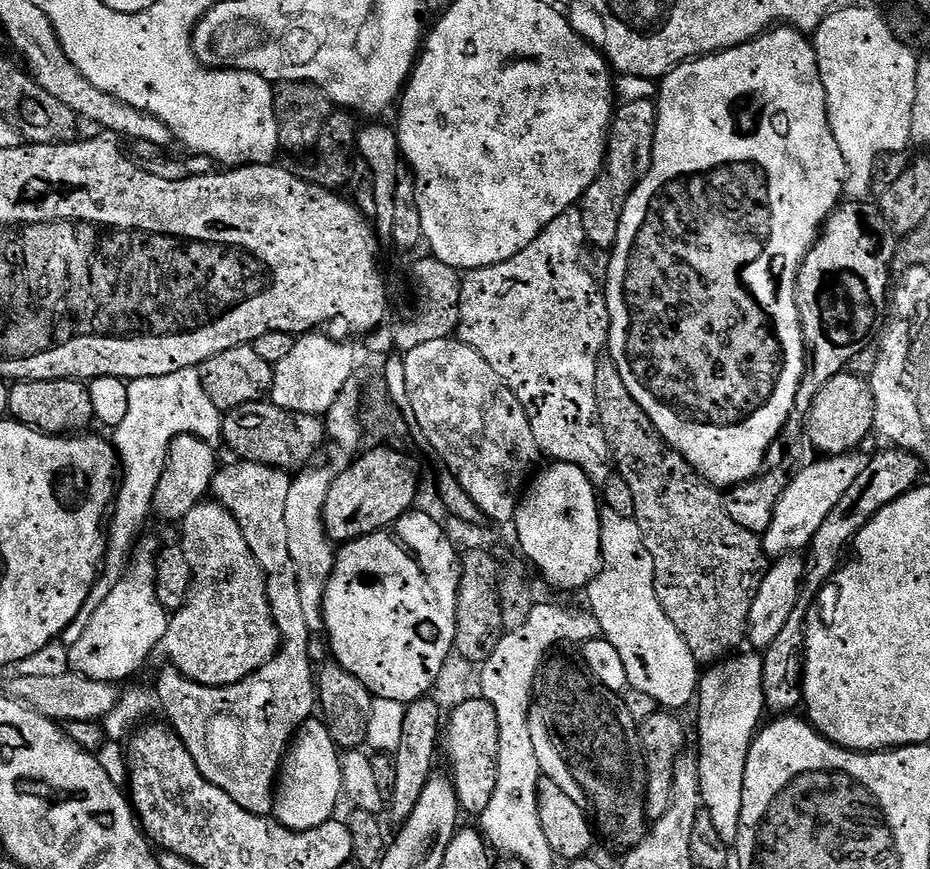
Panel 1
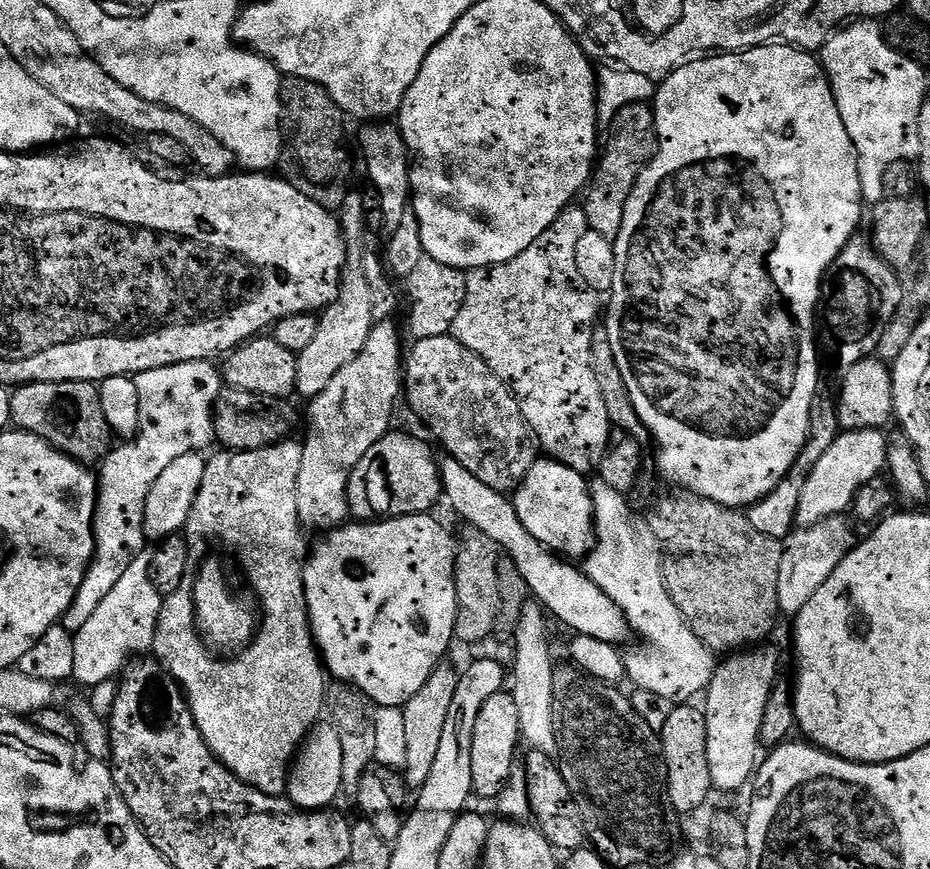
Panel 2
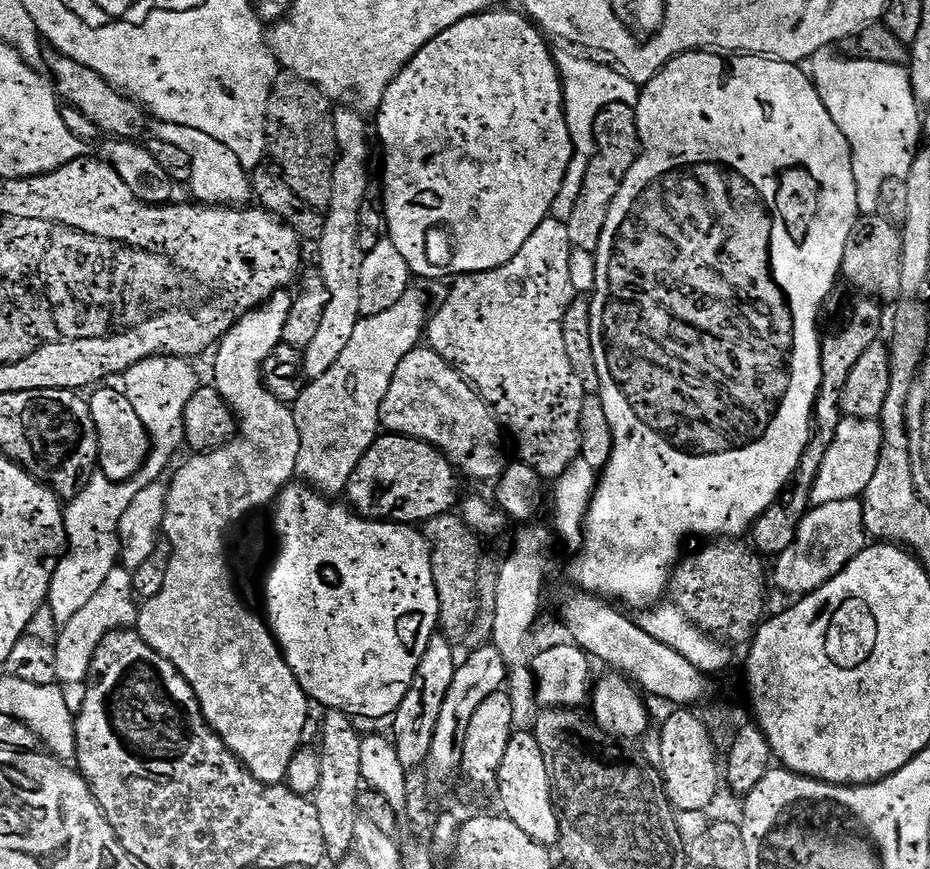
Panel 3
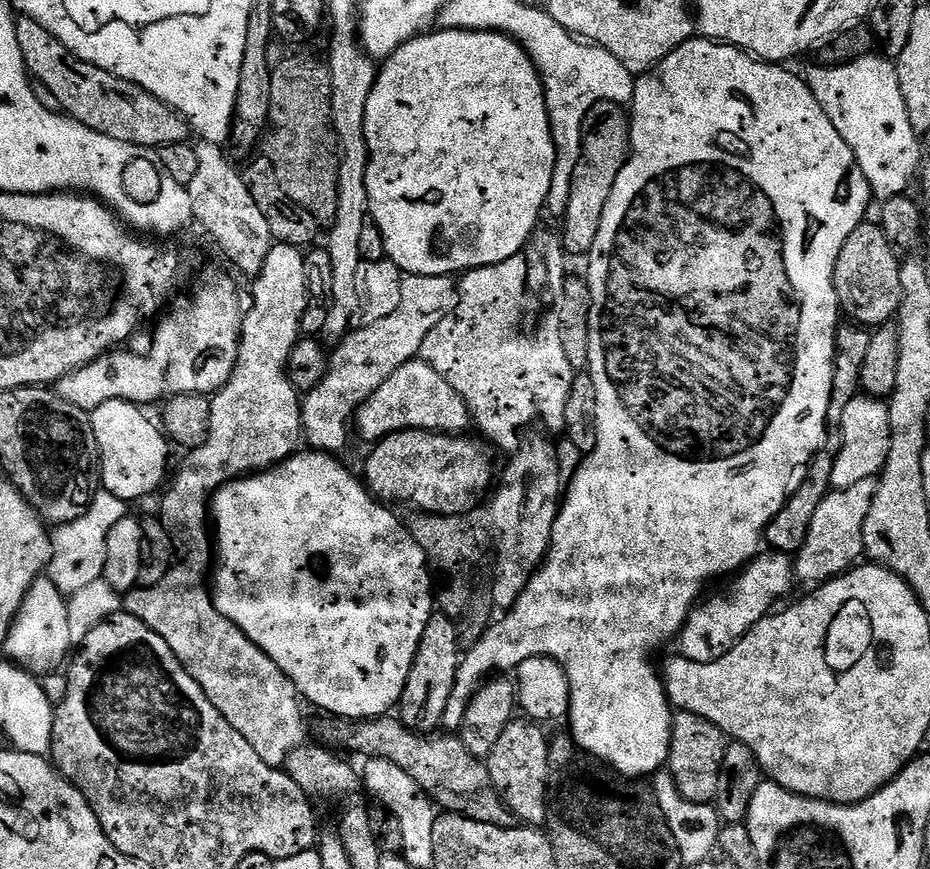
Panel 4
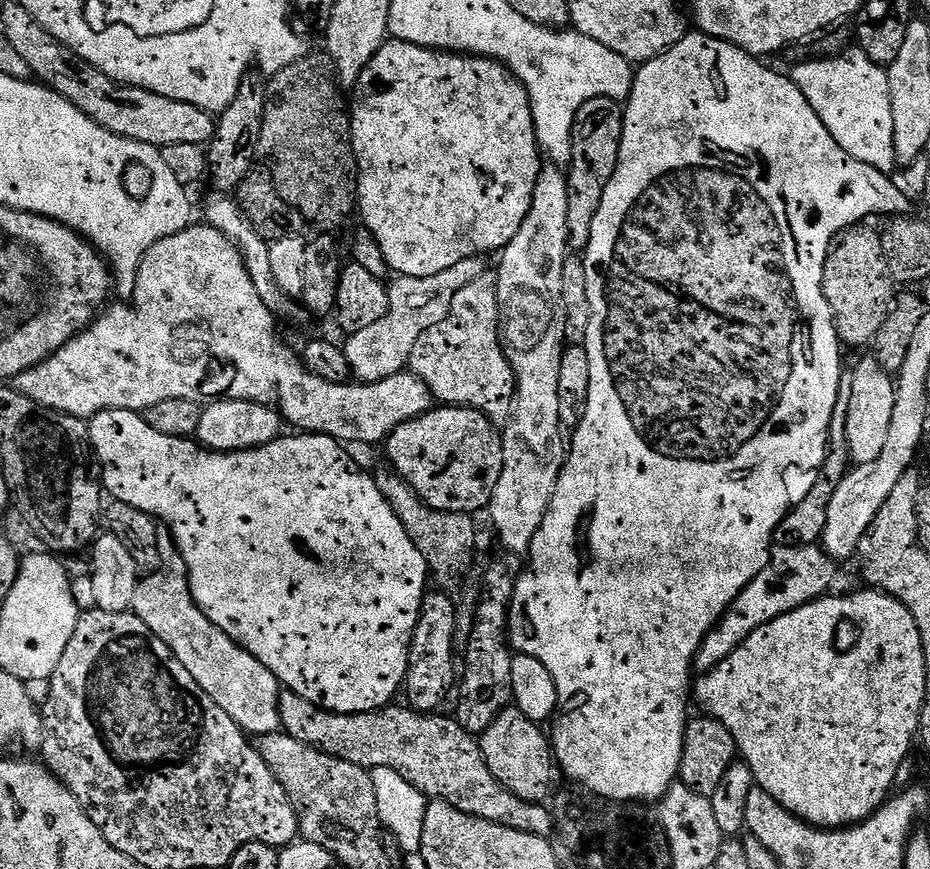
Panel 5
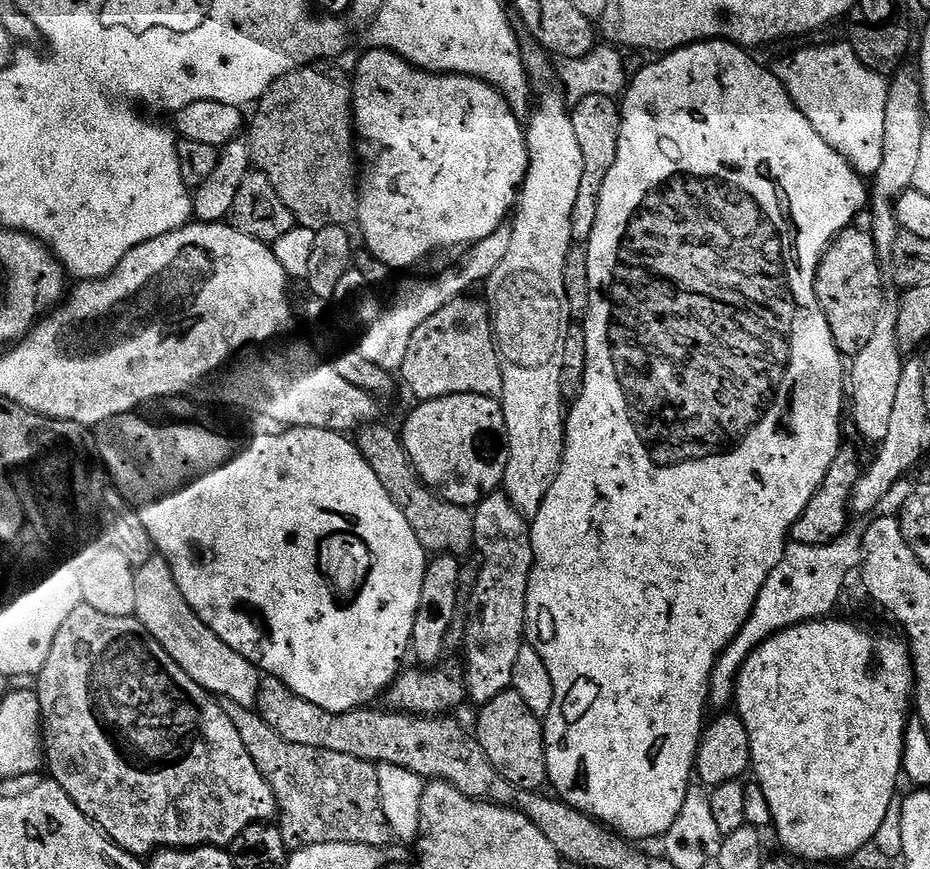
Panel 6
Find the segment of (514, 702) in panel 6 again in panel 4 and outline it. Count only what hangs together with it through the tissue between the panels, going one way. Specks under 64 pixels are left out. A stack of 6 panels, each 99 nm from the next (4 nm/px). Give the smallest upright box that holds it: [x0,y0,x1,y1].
[486,718,549,826]

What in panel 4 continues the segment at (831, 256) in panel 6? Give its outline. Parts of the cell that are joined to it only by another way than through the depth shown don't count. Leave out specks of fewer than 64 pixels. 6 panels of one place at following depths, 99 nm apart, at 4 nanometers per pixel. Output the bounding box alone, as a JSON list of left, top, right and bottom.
[834,222,902,326]

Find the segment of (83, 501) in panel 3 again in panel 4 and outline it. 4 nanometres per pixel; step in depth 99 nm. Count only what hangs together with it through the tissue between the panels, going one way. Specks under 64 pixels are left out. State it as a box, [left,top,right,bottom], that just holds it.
[46,490,128,596]

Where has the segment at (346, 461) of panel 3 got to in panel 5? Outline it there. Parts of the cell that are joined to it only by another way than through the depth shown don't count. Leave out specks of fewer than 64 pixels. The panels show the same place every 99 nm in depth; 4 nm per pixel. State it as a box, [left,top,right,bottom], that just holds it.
[343,256,485,384]

